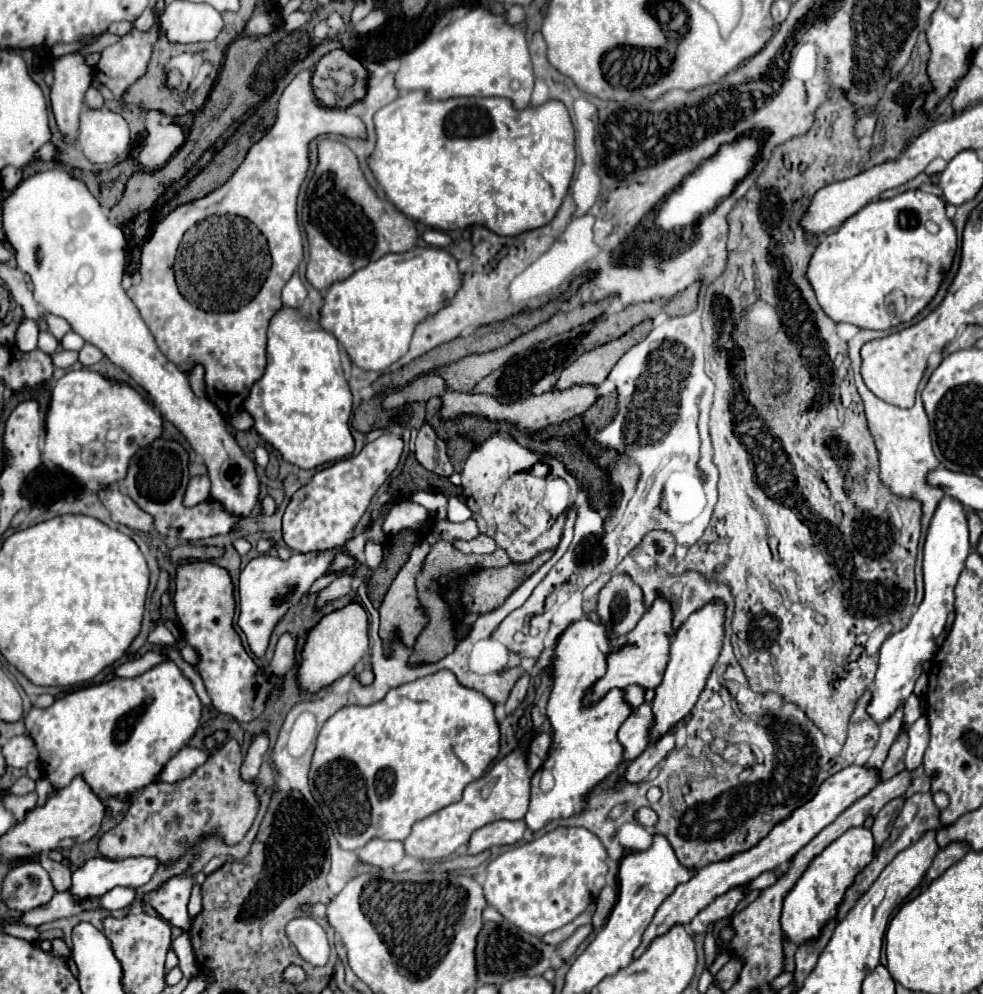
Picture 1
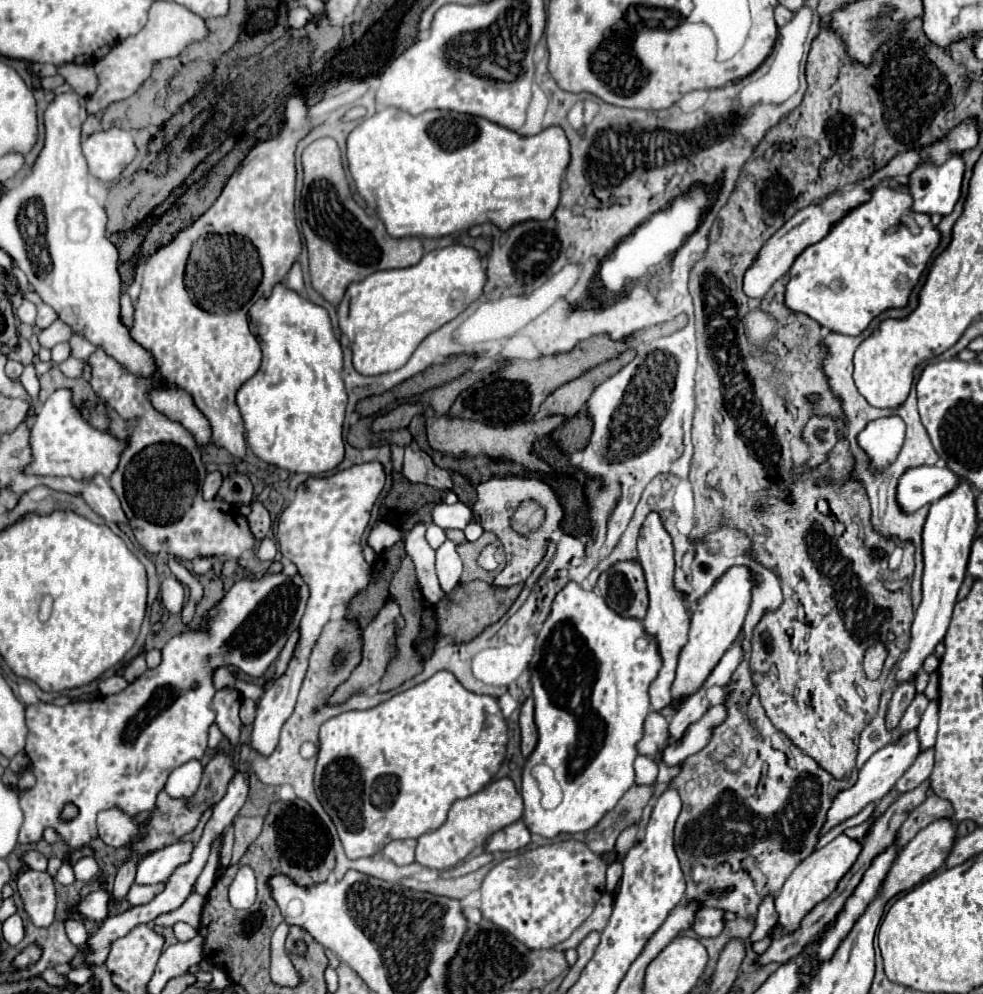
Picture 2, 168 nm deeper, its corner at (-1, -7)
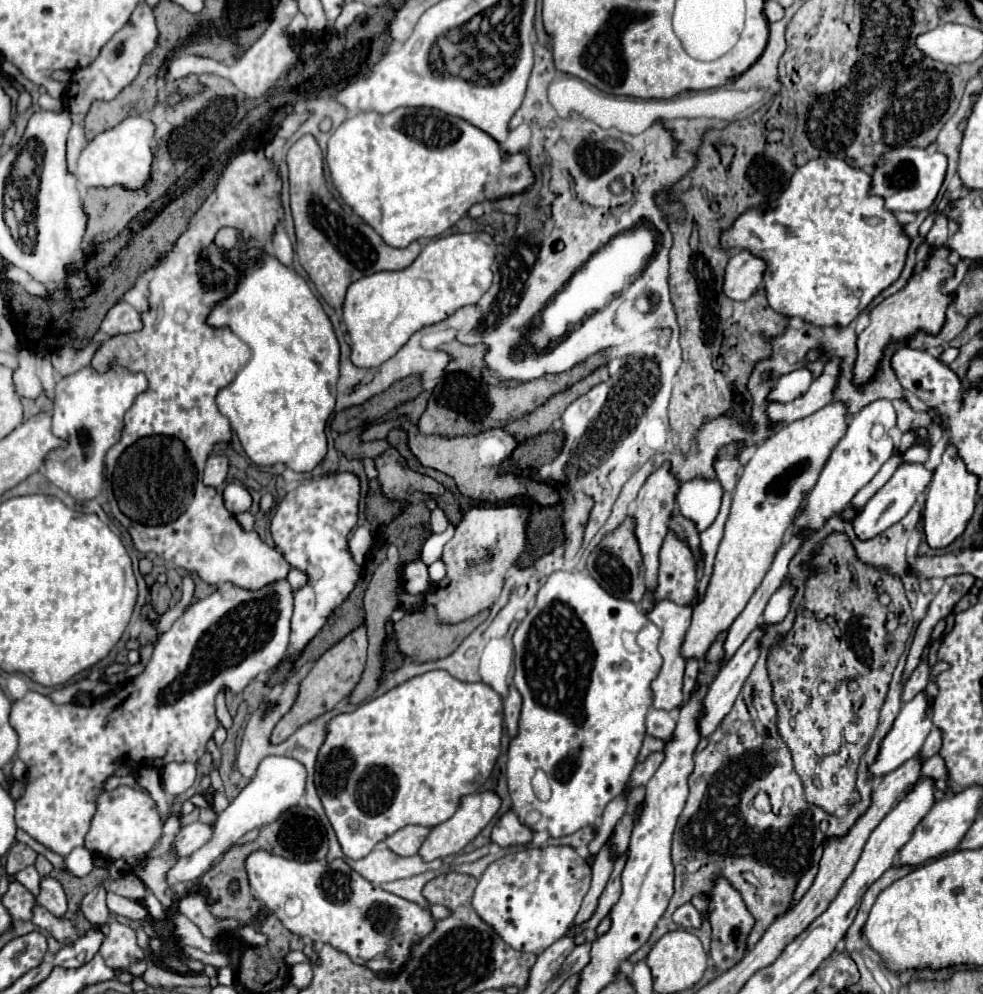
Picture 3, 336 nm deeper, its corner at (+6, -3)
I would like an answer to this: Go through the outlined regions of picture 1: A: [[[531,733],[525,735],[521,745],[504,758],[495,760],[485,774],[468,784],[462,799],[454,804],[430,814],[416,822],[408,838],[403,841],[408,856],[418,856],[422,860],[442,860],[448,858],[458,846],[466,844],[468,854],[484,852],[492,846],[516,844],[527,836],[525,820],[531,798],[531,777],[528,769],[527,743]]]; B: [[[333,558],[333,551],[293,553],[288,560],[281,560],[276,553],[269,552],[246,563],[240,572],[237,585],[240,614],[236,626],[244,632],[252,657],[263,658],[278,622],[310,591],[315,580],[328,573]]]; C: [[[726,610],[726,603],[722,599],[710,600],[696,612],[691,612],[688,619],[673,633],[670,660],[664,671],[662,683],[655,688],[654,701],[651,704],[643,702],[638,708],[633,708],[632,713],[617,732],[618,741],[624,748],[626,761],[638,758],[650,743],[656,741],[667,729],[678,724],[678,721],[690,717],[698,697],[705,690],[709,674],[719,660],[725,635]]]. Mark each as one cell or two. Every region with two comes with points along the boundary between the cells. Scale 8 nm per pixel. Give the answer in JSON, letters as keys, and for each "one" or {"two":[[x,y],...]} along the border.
{"A":{"two":[[522,819],[495,819],[490,821],[479,827],[469,837],[467,845]]},"B":"one","C":{"two":[[651,704],[654,723],[650,734],[653,740]]}}

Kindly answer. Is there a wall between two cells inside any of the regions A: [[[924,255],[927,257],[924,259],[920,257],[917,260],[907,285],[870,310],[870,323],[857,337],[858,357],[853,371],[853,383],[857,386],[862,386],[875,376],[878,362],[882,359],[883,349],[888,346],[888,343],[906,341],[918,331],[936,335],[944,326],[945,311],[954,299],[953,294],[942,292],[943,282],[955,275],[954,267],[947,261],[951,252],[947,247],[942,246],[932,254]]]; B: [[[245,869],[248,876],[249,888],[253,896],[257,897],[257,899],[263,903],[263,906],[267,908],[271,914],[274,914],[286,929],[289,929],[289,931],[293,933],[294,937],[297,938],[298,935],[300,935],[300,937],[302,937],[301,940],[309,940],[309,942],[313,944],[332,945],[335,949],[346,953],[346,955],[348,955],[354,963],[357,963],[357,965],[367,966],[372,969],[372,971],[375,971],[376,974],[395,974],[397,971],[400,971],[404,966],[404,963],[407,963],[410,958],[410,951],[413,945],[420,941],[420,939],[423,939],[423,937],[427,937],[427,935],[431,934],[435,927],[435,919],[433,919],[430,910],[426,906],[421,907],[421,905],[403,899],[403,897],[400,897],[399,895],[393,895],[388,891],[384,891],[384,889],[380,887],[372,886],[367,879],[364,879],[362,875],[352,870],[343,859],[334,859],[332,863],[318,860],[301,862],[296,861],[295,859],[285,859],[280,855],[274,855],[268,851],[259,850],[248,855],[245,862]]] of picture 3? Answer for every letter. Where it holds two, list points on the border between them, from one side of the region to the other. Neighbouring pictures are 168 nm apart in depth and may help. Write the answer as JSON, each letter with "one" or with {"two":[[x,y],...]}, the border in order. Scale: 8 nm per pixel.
{"A":"one","B":"one"}

